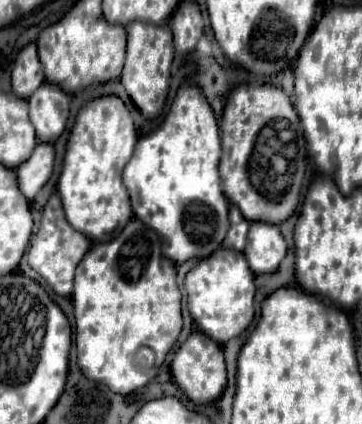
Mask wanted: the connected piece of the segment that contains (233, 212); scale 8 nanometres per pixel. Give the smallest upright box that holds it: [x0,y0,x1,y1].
[222,206,250,252]

